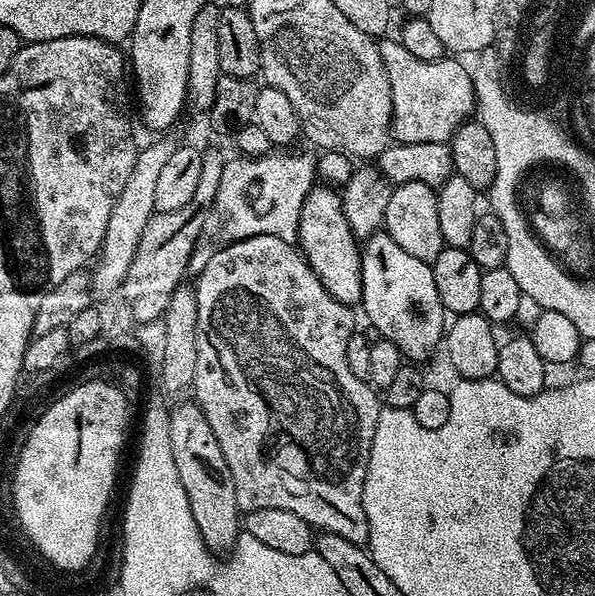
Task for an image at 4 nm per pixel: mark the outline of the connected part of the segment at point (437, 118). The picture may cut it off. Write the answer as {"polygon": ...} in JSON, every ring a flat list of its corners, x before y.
{"polygon":[[382,38,379,46,381,60,385,63,387,77,391,81,392,138,398,143,449,143,454,133,461,128,461,124,466,122,475,111,473,77,470,68,456,63,453,60,456,58,453,57,446,57,439,61,419,61,419,57,411,57,411,53,407,53,407,49,403,49,403,45,396,38,389,38]]}

